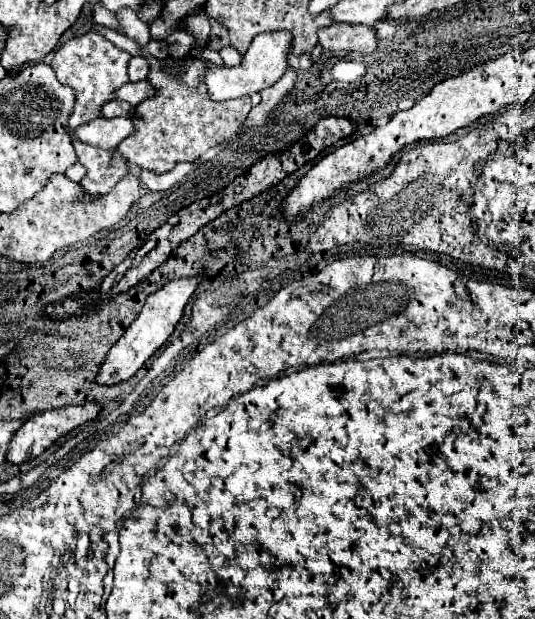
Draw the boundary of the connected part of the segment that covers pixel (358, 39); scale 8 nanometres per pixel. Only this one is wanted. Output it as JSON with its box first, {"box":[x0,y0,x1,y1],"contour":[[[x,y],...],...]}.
{"box":[317,24,377,54],"contour":[[[333,24],[327,28],[321,28],[317,32],[319,44],[323,50],[347,50],[347,52],[361,52],[361,54],[371,54],[377,48],[377,36],[373,28],[359,26],[359,24]]]}

